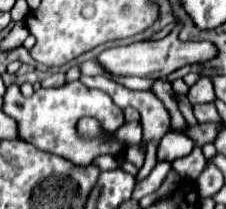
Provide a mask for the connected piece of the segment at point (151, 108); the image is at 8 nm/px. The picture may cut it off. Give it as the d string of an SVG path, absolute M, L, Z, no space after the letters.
M80 77L80 81L86 87L100 89L112 97L112 101L124 109L134 107L140 111L140 123L144 127L144 143L148 141L160 141L162 135L170 131L170 115L164 109L162 101L152 91L132 91L122 87L120 83L108 79L108 77Z

